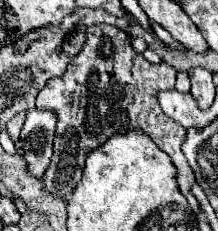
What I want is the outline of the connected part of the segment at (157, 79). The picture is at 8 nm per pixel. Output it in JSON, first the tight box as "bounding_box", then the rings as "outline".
{"bounding_box":[37,24,199,212],"outline":[[[93,24],[87,28],[87,42],[81,52],[69,62],[69,68],[63,76],[53,78],[45,84],[45,88],[37,94],[37,108],[51,110],[57,116],[57,130],[53,138],[53,156],[49,168],[41,176],[45,194],[53,198],[69,200],[73,188],[81,180],[81,170],[85,166],[85,158],[91,150],[105,144],[115,134],[125,134],[129,130],[141,130],[147,134],[163,152],[169,154],[171,162],[181,174],[181,194],[187,198],[193,212],[199,212],[199,202],[189,192],[189,186],[195,182],[193,170],[189,168],[181,144],[185,140],[185,128],[175,120],[169,120],[159,102],[157,92],[175,88],[177,72],[169,64],[151,64],[143,58],[143,54],[135,52],[131,46],[131,36],[119,30],[113,24]]]}

